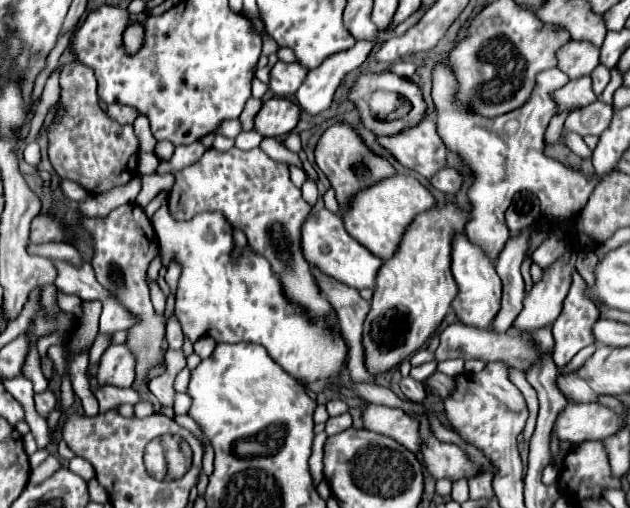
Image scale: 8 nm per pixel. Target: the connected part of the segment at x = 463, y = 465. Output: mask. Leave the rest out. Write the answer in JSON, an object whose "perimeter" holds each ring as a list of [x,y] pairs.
{"perimeter":[[[420,416],[420,422],[422,422],[422,436],[424,436],[422,456],[424,456],[424,464],[426,464],[428,472],[434,478],[444,478],[444,476],[448,476],[452,480],[458,480],[462,476],[472,478],[480,466],[472,464],[458,446],[438,442],[432,436],[426,418]]]}

